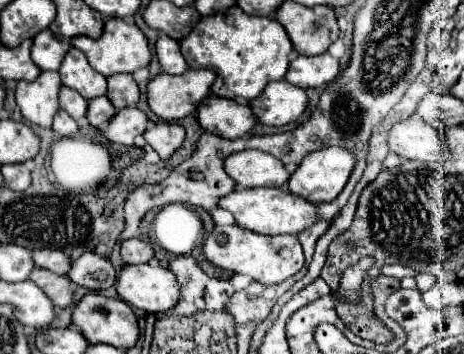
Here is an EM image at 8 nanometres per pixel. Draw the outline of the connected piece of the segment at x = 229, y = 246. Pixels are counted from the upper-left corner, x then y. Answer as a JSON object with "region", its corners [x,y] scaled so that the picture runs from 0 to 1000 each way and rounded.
{"region":[[[513,636],[500,641],[466,641],[448,658],[440,686],[440,715],[448,737],[478,760],[496,760],[504,771],[539,777],[547,794],[560,799],[608,799],[621,782],[638,777],[655,754],[655,715],[642,669],[634,664],[556,664],[539,647],[522,647]]]}

